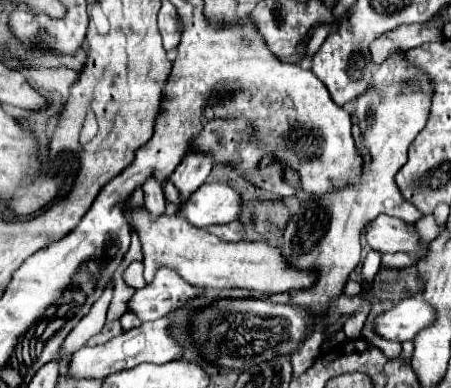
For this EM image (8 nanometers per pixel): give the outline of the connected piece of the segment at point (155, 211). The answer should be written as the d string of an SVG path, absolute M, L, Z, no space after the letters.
M148 178L148 182L144 184L142 190L144 190L144 208L150 212L150 216L160 218L166 208L162 186L158 184L156 178Z

